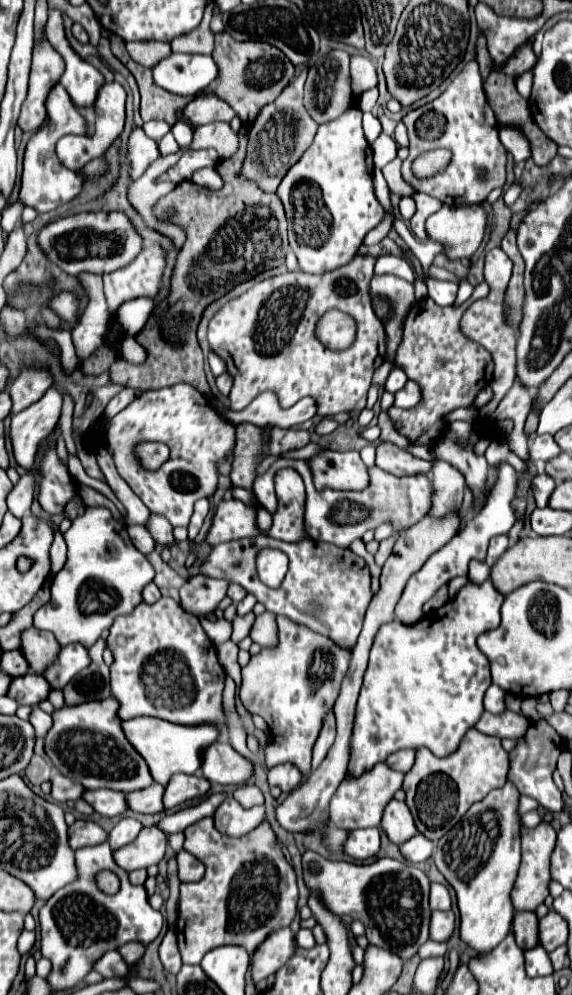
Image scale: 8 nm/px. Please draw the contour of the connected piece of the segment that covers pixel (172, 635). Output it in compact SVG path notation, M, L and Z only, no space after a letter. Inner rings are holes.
M162 597L160 601L156 601L154 605L148 603L140 603L132 615L128 617L118 617L114 619L112 627L110 627L110 635L108 635L108 649L114 655L114 663L110 665L110 687L112 687L112 697L118 701L118 717L120 719L132 719L132 717L140 717L140 715L148 715L148 717L158 717L170 723L178 723L178 725L186 725L186 727L194 727L194 725L222 725L224 723L224 713L222 713L222 689L224 689L224 669L216 659L216 647L212 645L212 641L208 639L208 635L204 633L202 625L198 619L194 619L194 615L188 615L178 601L170 599L170 597Z

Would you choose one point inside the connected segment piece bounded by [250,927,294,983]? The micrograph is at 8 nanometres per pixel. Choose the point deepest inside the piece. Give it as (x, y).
(273, 951)

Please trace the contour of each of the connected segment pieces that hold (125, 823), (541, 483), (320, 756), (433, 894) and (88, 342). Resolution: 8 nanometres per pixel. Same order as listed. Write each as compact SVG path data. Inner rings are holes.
M122 817L122 819L116 823L116 827L110 831L110 837L108 837L110 847L112 847L112 849L114 849L114 847L124 847L126 843L134 841L134 839L138 837L140 829L142 829L140 821L136 821L134 817Z
M542 473L542 475L536 475L532 479L532 493L534 493L534 499L536 499L538 507L548 505L548 497L550 497L552 491L554 491L554 479L550 475Z
M330 713L330 719L326 719L322 731L320 731L320 737L314 745L314 755L312 755L312 769L318 769L318 765L324 761L328 749L332 747L334 743L334 737L336 737L336 719L334 715Z
M432 883L432 887L430 887L430 907L438 909L438 911L450 909L450 893L444 885Z
M82 273L80 281L88 293L88 307L84 309L78 327L72 331L76 355L88 359L102 343L106 335L106 297L102 295L102 279L98 275Z

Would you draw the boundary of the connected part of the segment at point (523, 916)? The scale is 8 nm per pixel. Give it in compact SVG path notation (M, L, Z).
M516 911L512 919L512 933L520 949L538 945L538 917L532 911Z

